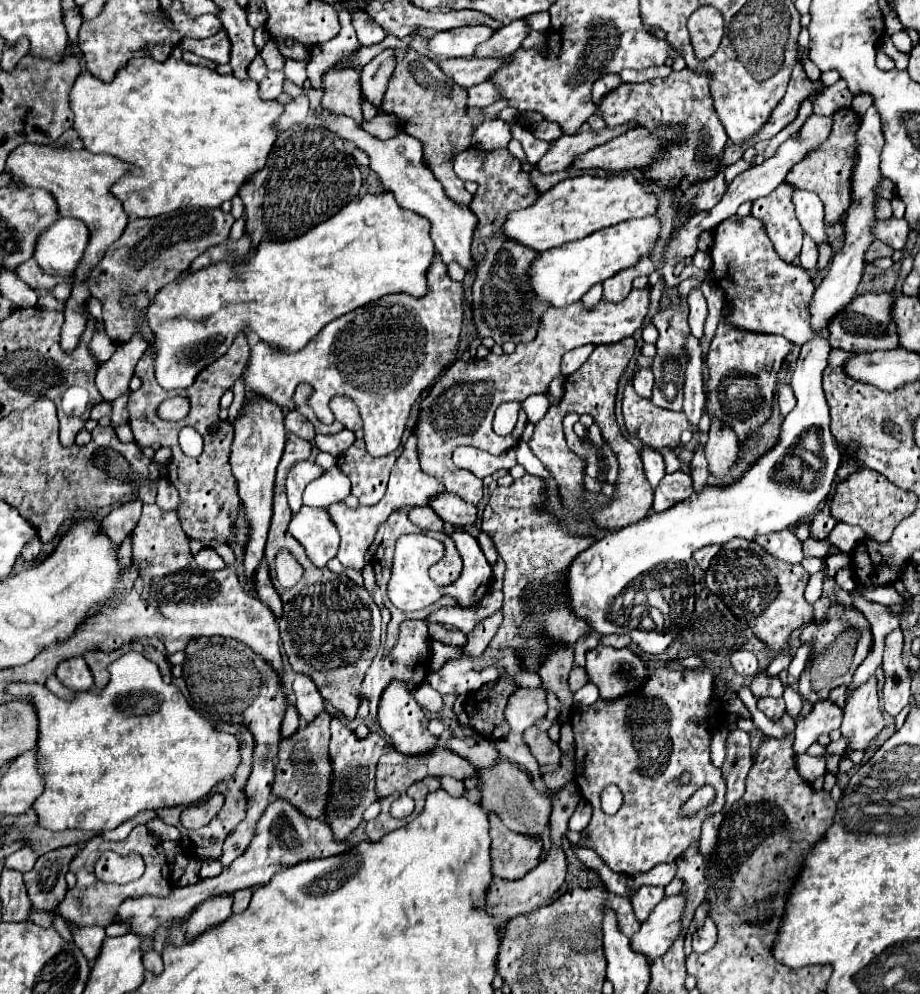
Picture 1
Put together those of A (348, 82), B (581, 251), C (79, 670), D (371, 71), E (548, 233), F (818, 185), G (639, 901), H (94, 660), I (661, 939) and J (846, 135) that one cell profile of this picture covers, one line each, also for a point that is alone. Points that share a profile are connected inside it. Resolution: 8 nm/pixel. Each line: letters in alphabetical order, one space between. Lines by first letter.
A
B
C
D
E
F J
G
H
I

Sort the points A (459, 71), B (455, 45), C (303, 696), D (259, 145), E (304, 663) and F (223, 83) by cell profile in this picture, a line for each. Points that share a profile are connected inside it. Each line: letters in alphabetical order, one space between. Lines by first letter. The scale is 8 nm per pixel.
A
B
C
D F
E

